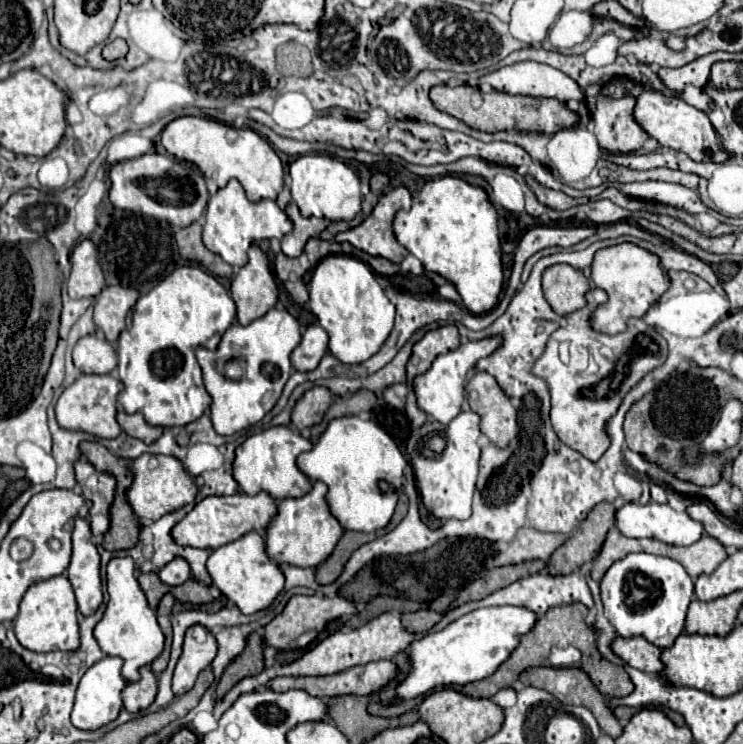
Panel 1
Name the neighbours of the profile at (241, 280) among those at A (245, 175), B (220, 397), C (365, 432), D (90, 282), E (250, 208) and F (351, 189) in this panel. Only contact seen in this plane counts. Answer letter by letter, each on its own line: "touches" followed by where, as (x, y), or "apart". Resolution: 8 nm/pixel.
A: apart
B: touches (257, 318)
C: apart
D: apart
E: touches (246, 256)
F: apart

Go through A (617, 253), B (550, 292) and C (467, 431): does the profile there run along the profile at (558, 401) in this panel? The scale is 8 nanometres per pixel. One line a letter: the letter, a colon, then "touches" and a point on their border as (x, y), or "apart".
A: touches (601, 306)
B: touches (580, 307)
C: apart

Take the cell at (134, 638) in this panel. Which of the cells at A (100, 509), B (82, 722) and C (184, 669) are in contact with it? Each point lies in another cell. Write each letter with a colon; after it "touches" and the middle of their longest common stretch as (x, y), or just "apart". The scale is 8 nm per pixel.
A: apart
B: touches (121, 666)
C: apart

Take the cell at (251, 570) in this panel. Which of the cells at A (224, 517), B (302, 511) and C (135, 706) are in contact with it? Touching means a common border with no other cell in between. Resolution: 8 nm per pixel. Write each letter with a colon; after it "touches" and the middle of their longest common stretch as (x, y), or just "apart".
A: touches (238, 539)
B: touches (267, 552)
C: apart

